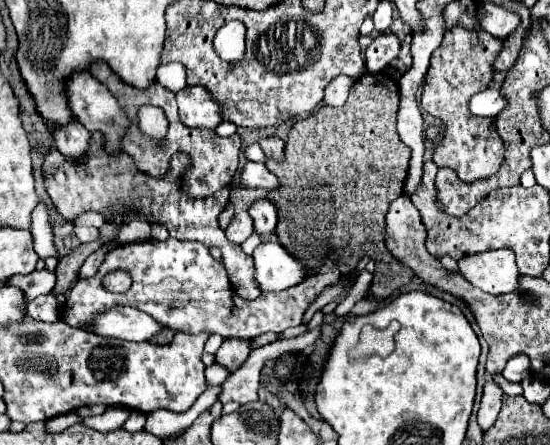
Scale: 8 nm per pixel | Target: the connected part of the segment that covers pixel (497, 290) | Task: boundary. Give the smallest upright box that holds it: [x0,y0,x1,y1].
[458,249,534,303]

